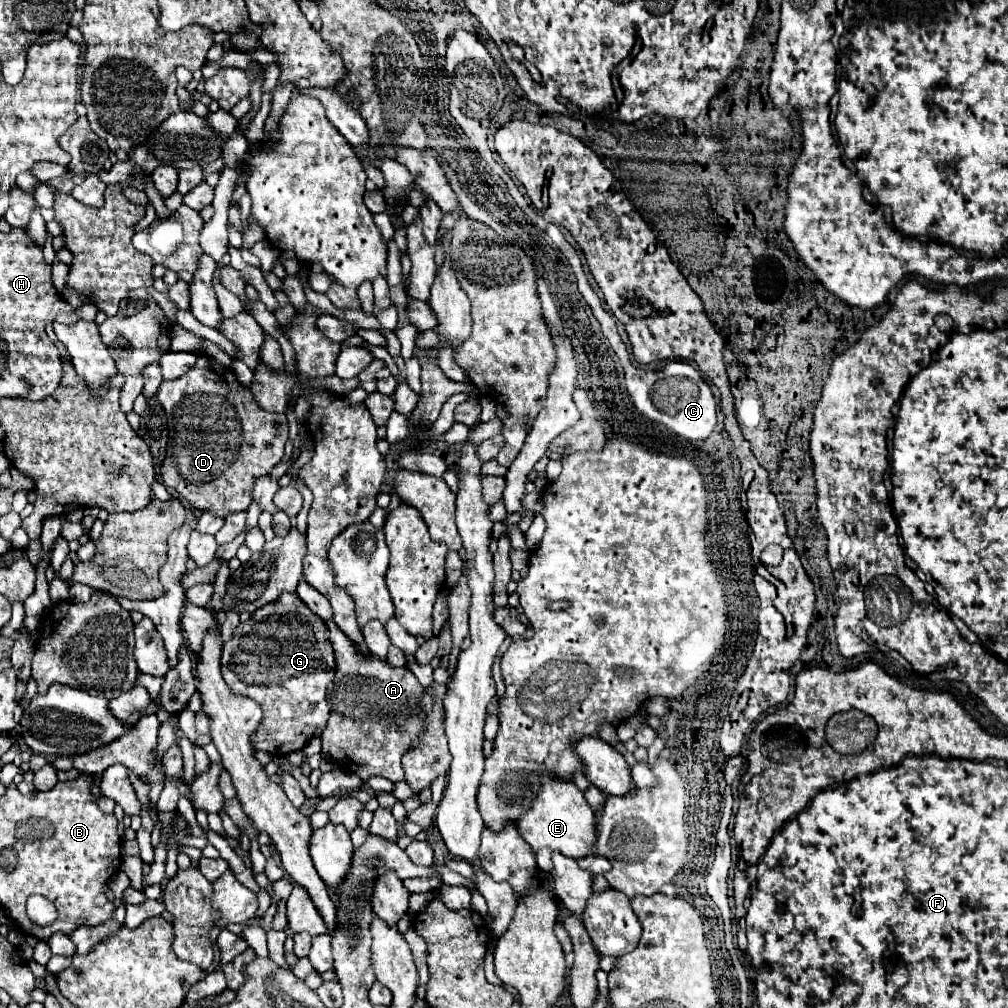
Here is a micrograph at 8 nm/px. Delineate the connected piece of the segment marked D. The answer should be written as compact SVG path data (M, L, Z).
M200 356L198 364L182 378L162 382L158 388L158 400L166 410L170 432L166 458L160 466L160 478L164 486L176 490L194 508L218 514L222 518L248 510L256 478L268 474L284 458L284 442L288 440L286 416L260 408L250 388L238 384L234 370L220 366L208 356Z

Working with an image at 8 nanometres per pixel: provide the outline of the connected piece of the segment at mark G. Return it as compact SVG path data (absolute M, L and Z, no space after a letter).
M280 594L278 600L262 606L262 610L256 610L248 622L240 622L240 626L236 626L232 640L228 640L222 650L222 676L230 690L234 690L236 694L250 696L264 710L262 726L258 726L254 734L256 750L268 754L270 750L274 750L276 754L290 754L292 750L302 750L314 736L314 732L326 726L330 714L326 702L326 686L334 678L334 652L326 638L326 626L322 618L310 614L310 608L296 594Z

